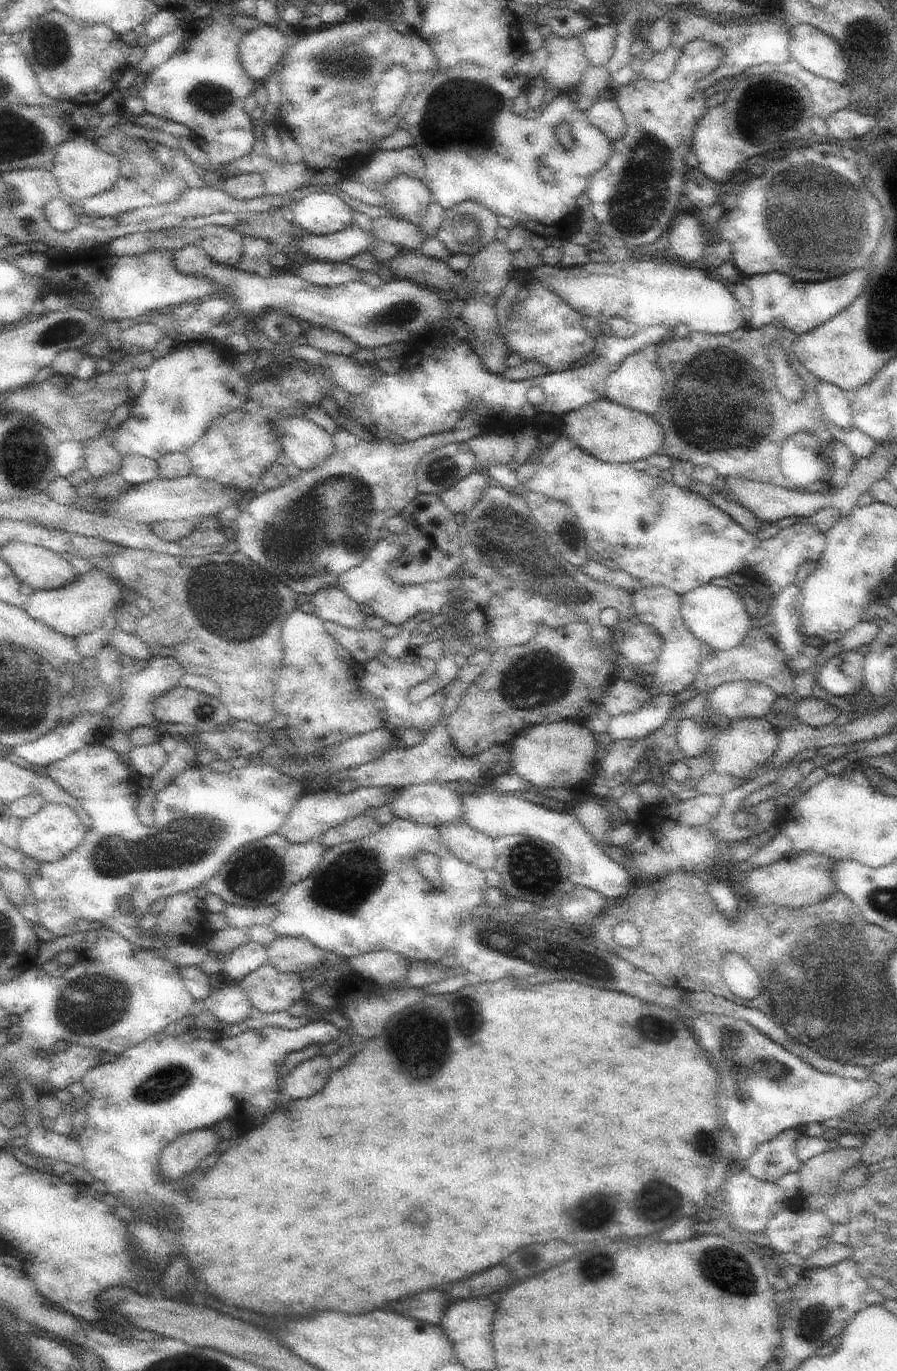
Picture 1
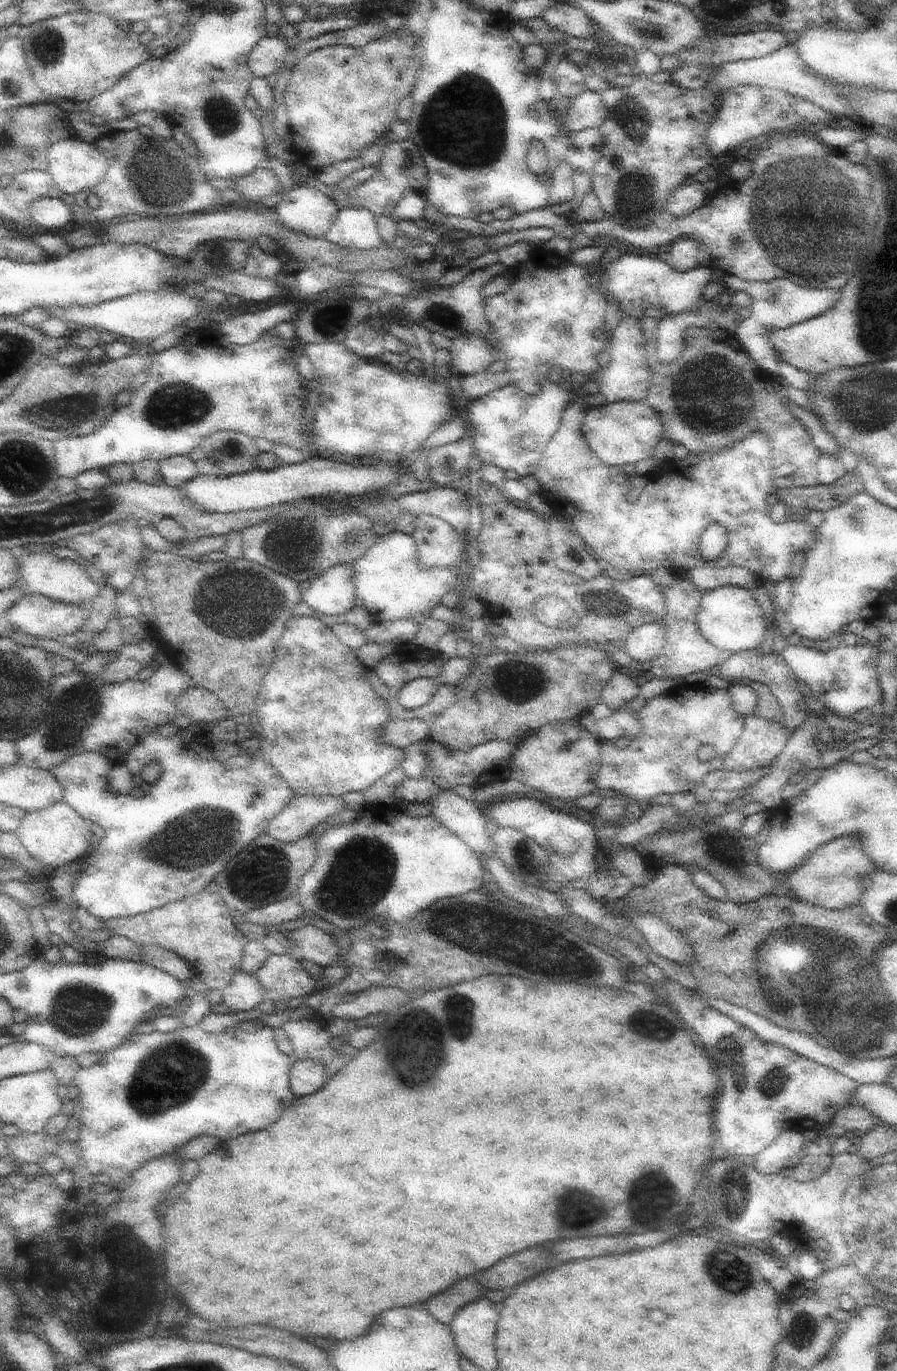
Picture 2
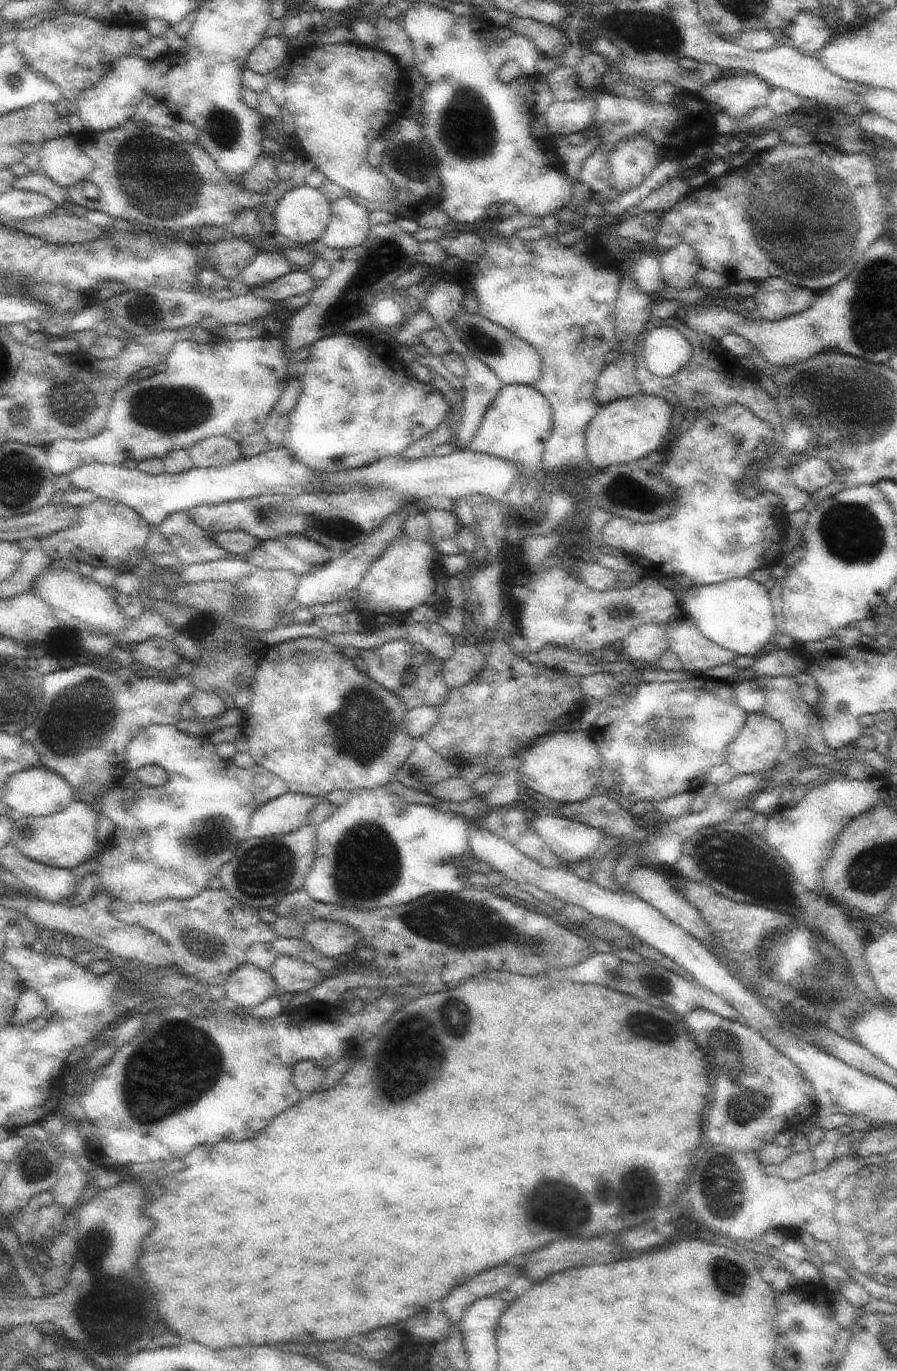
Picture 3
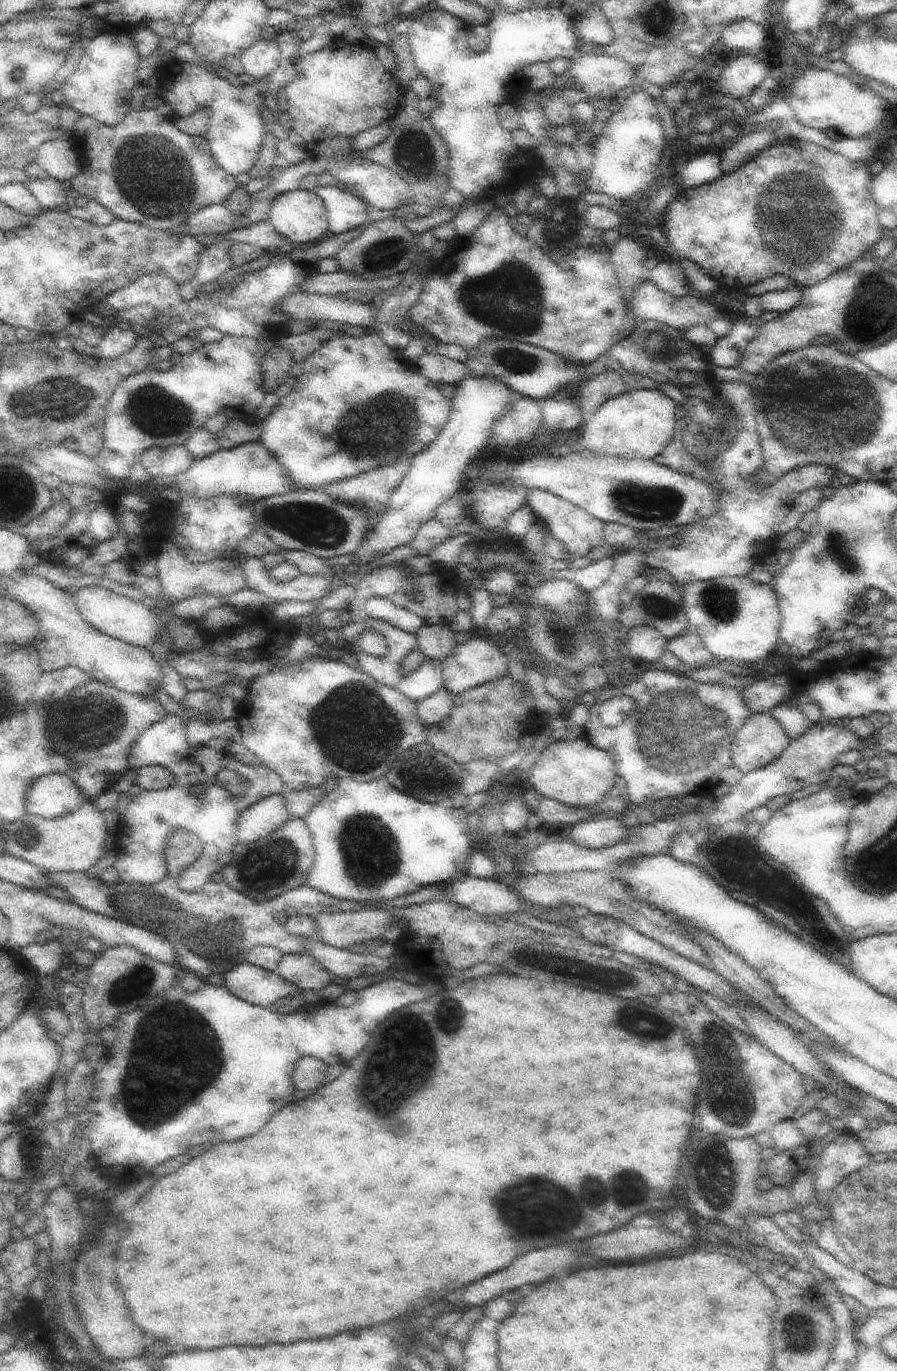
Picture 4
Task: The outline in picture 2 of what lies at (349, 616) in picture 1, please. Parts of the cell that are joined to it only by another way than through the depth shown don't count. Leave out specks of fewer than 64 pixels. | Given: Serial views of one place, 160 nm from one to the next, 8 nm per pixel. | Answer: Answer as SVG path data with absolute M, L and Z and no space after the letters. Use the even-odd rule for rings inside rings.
M342 564L330 567L310 583L308 591L301 595L302 602L311 606L320 615L339 617L350 612L359 603L355 593L353 566Z

